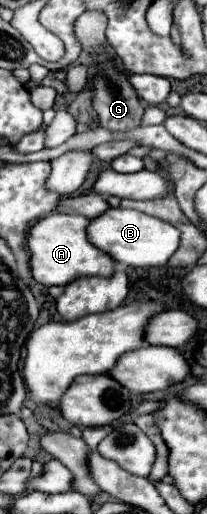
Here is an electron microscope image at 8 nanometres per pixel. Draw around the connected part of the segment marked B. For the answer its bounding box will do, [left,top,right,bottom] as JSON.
[86,210,180,268]

